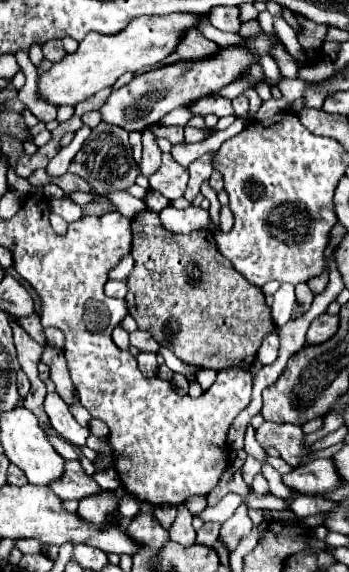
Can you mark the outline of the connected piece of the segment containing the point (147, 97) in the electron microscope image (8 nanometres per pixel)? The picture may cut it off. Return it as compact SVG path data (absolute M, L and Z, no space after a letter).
M225 49L225 59L205 59L205 63L175 63L137 75L129 85L109 95L105 107L99 109L101 121L119 125L125 131L143 131L151 125L157 125L171 109L233 83L245 69L245 63L255 63L255 57L247 49Z

